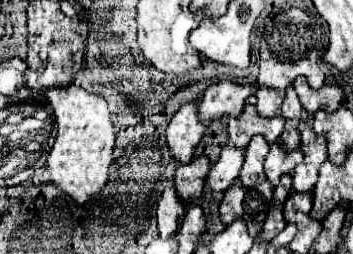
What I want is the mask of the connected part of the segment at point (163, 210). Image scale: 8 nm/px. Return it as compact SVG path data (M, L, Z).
M166 188L158 200L156 208L156 220L158 220L158 232L160 238L170 238L184 216L184 202L178 198L176 188Z

